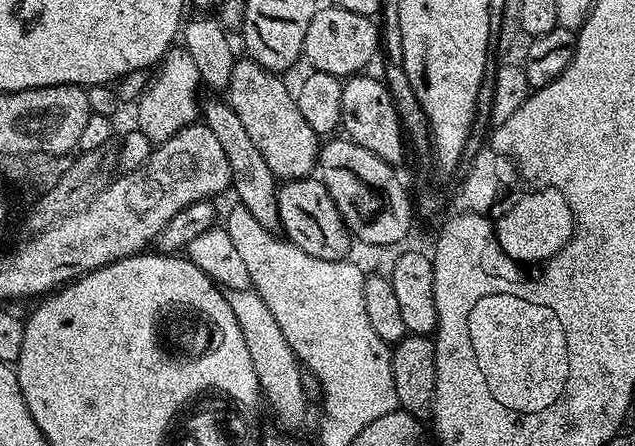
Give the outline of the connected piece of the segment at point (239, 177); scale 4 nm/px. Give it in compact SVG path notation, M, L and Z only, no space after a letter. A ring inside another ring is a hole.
M224 98L204 100L203 103L203 122L205 126L215 133L219 140L219 145L223 145L223 153L227 153L227 159L231 165L231 184L232 194L237 194L236 199L253 217L260 223L268 224L277 219L277 188L279 180L273 174L271 165L263 161L263 153L259 153L255 141L251 141L251 136L247 134L247 129L235 117L235 109Z

